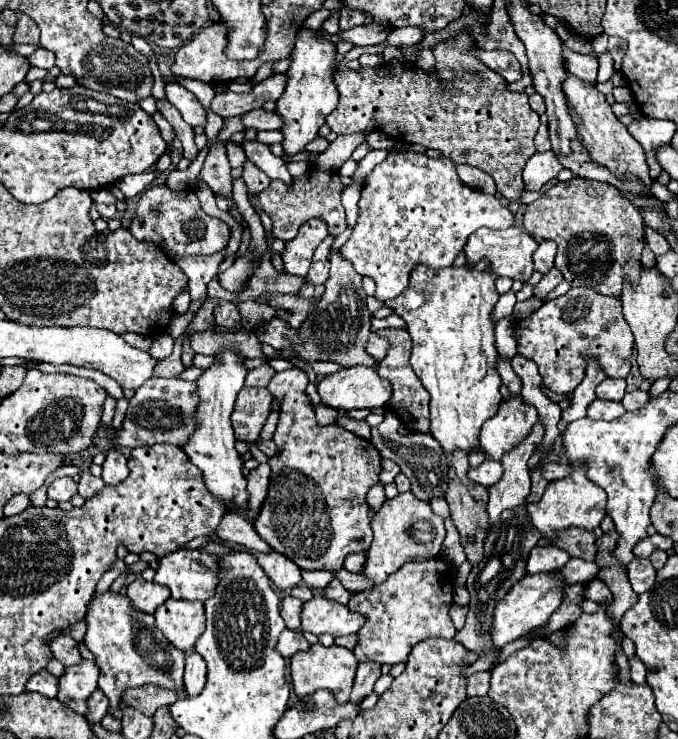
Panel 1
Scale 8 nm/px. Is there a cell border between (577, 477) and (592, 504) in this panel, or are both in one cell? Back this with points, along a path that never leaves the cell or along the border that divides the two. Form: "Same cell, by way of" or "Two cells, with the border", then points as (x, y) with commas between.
Same cell, by way of (583, 491)

